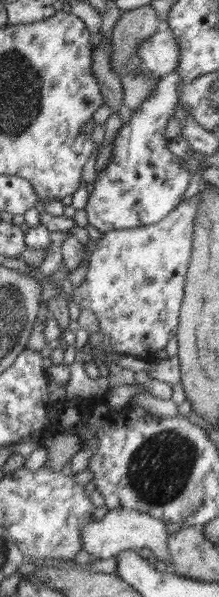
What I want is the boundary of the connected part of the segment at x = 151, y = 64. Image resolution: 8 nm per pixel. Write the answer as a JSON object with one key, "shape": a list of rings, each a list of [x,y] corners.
{"shape":[[[161,27],[147,41],[143,41],[143,45],[139,45],[139,58],[145,70],[151,71],[155,77],[177,72],[181,50],[171,29]]]}

